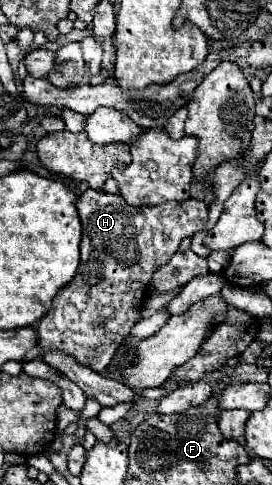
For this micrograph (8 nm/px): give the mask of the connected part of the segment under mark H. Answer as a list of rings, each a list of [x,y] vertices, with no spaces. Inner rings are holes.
[[[98,190],[80,194],[76,206],[82,220],[78,272],[68,286],[58,290],[48,314],[38,322],[38,346],[26,353],[24,361],[56,348],[72,354],[84,366],[102,372],[136,324],[152,272],[172,258],[184,238],[204,230],[208,206],[202,200],[188,198],[184,202],[134,208],[120,194]]]

